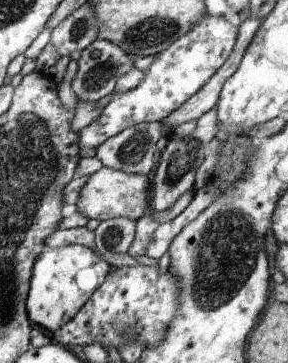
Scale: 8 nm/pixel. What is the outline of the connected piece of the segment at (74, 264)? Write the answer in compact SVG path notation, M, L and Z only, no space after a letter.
M66 245L66 247L55 247L43 250L34 267L32 268L32 275L27 295L27 312L30 316L31 323L40 326L50 336L58 330L62 330L67 323L70 323L80 310L91 301L92 294L107 281L108 265L98 259L94 255L94 251L90 251L88 247L83 245Z

